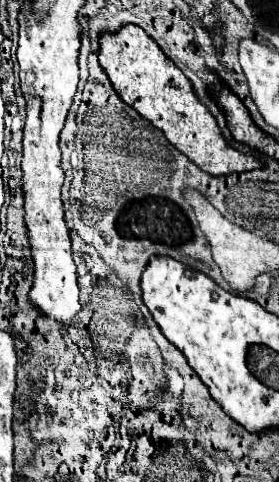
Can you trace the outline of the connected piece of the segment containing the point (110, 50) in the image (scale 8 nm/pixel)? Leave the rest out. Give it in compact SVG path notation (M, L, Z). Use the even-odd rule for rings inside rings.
M123 24L117 32L99 34L99 64L111 80L119 98L135 108L143 118L157 126L165 138L183 152L193 164L211 176L229 176L261 168L253 156L241 154L227 146L221 130L209 110L197 100L185 74L161 52L157 42L135 24Z

